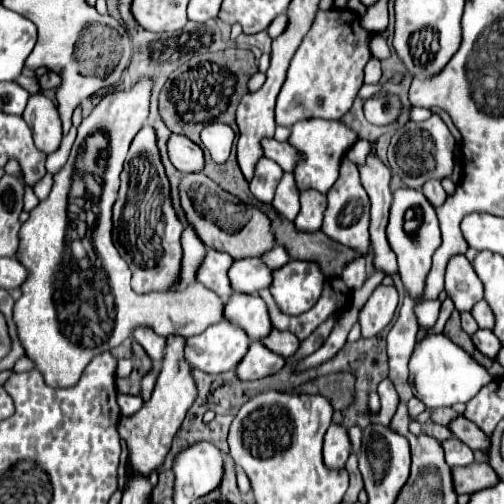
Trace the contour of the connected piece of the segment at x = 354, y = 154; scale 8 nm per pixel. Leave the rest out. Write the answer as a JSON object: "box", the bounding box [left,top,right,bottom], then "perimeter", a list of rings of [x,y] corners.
{"box":[347,139,371,163],"perimeter":[[[361,139],[361,141],[357,141],[355,145],[353,145],[353,149],[347,153],[347,157],[355,163],[363,163],[365,161],[365,157],[367,157],[367,153],[369,153],[369,149],[371,149],[371,143],[369,141],[365,141],[365,139]]]}

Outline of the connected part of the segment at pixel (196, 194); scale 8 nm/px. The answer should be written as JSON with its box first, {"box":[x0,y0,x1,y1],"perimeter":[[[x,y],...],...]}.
{"box":[181,173,275,259],"perimeter":[[[191,173],[183,177],[181,203],[189,217],[189,223],[195,225],[197,235],[203,239],[205,245],[209,245],[209,249],[225,251],[233,259],[245,259],[245,257],[261,257],[275,247],[269,217],[261,209],[243,203],[231,193],[225,193],[203,173]]]}

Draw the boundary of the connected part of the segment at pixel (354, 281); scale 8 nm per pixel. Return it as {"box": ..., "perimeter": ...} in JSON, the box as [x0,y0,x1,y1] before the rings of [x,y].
{"box":[343,259,367,291],"perimeter":[[[357,259],[357,261],[349,263],[349,265],[345,267],[345,271],[343,271],[343,283],[345,283],[351,291],[359,289],[359,287],[365,283],[365,279],[367,279],[365,259]]]}

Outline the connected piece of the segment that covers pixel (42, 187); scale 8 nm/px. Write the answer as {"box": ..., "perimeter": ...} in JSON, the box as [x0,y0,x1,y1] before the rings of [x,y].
{"box":[33,173,53,201],"perimeter":[[[47,173],[47,176],[44,176],[33,187],[33,191],[36,197],[40,201],[46,199],[51,191],[52,185],[53,185],[53,176]]]}

